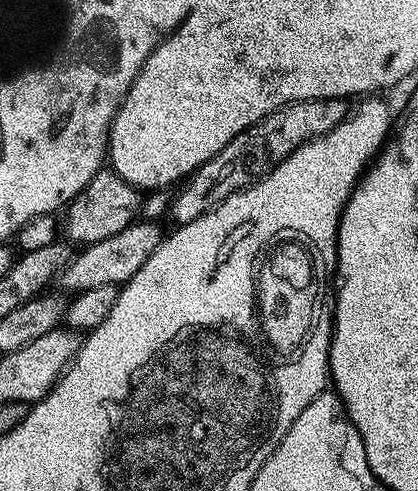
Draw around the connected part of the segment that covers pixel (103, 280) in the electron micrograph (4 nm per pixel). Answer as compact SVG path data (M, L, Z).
M135 221L134 225L124 228L124 232L116 232L116 236L108 236L108 240L91 242L79 254L75 253L70 259L70 263L63 268L58 275L57 285L62 285L63 291L81 292L92 288L104 288L105 286L121 287L140 268L144 268L144 260L156 252L158 243L162 241L163 231L158 231L157 221Z

